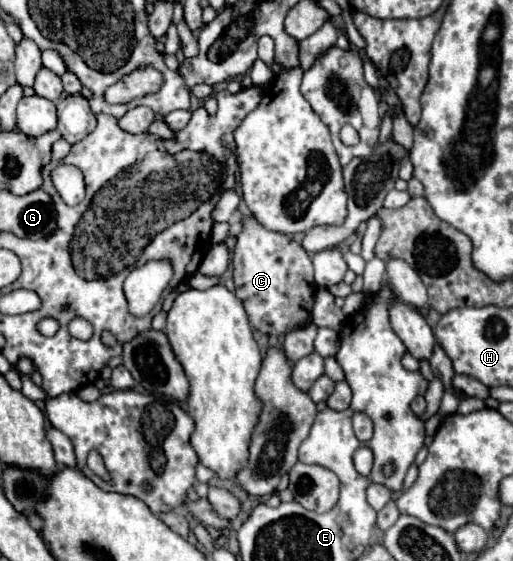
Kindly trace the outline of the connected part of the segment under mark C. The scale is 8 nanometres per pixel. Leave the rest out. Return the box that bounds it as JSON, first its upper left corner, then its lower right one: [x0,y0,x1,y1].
[231,216,317,336]

